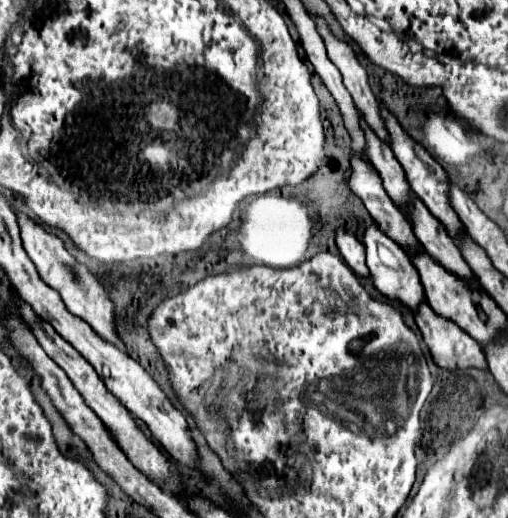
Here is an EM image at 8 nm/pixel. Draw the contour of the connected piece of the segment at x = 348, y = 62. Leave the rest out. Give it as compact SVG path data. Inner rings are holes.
M315 19L317 31L325 41L327 47L327 55L331 57L331 63L341 71L343 75L343 85L347 87L347 91L351 93L357 109L363 113L365 121L369 123L369 127L377 133L379 139L387 141L387 131L383 127L383 121L379 117L379 107L377 107L377 99L369 87L367 81L367 71L365 67L359 63L353 47L349 43L345 43L343 39L335 37L333 31L329 29L329 23L325 19Z

